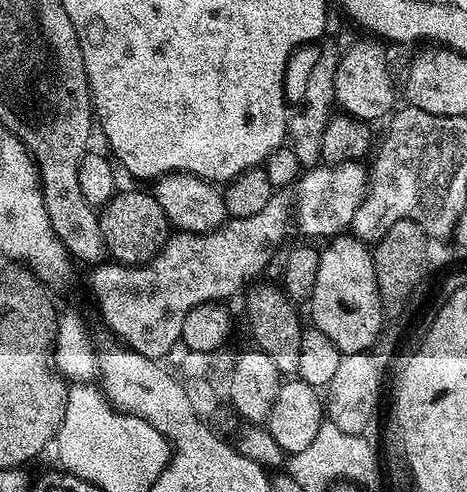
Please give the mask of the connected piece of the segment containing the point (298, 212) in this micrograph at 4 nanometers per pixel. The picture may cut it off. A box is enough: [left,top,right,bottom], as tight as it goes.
[295,161,369,240]

